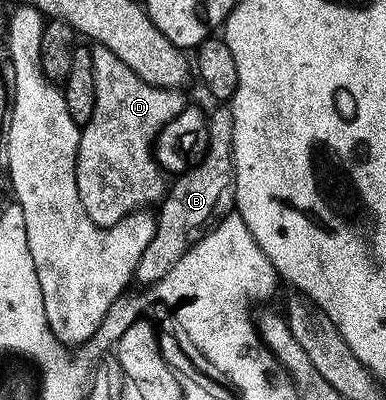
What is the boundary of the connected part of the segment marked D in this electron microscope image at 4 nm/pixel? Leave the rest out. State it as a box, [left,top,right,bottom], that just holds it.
[76,45,186,228]

